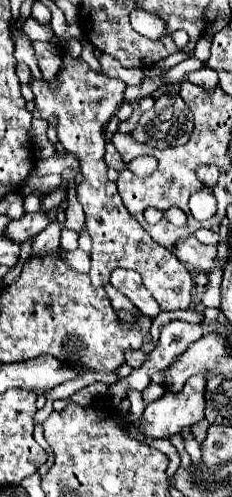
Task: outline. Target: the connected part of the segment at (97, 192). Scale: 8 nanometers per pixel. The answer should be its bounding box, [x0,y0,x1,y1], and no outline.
[31,49,193,311]

